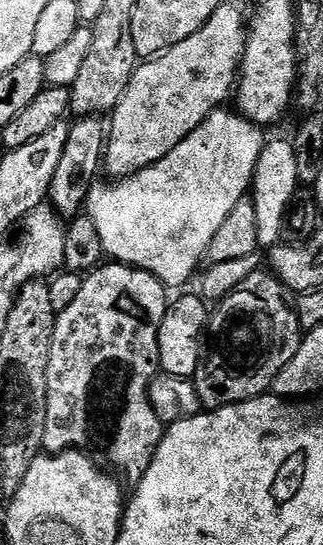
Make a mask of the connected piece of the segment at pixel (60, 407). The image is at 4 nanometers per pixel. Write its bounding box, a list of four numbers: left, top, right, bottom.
[43,262,167,486]

